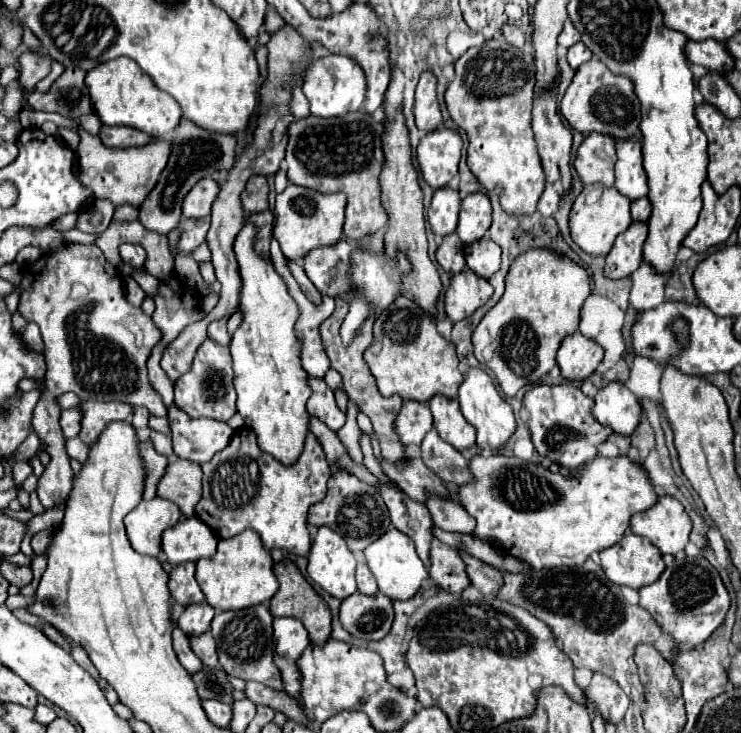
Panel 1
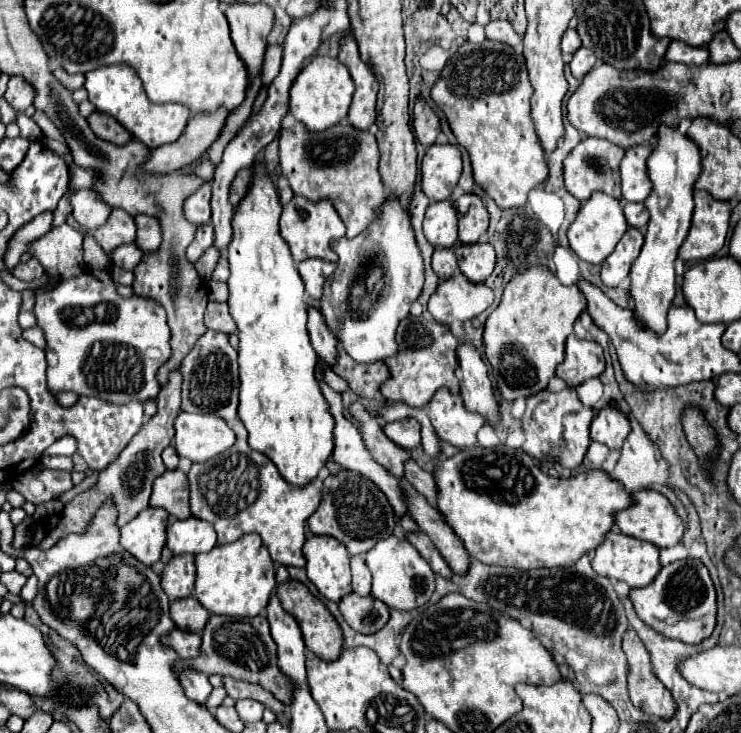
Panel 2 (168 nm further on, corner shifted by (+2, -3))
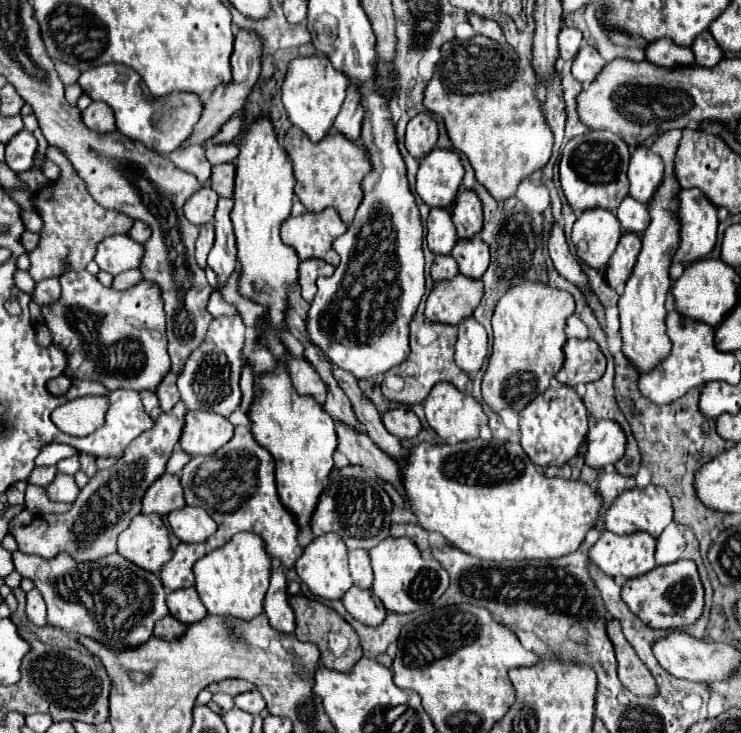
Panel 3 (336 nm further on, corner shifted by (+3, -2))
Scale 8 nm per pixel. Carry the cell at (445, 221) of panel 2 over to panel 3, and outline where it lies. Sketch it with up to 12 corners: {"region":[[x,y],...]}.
{"region":[[442,208],[426,220],[426,244],[434,254],[450,254],[456,228]]}

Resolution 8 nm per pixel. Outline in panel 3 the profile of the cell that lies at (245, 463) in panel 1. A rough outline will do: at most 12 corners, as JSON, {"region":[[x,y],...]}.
{"region":[[246,426],[180,482],[224,546],[254,532],[294,568],[296,520],[278,502],[274,458]]}

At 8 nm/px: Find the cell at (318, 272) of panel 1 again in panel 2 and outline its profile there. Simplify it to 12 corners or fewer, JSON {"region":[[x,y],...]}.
{"region":[[305,259],[299,275],[313,299],[323,297],[323,285],[335,263]]}

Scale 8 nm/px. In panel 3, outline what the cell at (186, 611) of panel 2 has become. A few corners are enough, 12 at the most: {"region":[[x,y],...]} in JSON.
{"region":[[194,588],[168,594],[170,614],[182,624],[200,622],[204,604]]}

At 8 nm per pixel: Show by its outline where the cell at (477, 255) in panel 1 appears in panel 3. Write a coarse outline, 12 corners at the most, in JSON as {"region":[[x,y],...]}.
{"region":[[478,236],[458,240],[452,258],[460,274],[482,278],[490,250]]}

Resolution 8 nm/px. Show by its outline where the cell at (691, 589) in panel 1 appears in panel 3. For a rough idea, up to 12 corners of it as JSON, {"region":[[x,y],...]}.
{"region":[[692,560],[656,566],[622,588],[648,626],[694,624],[704,588]]}

